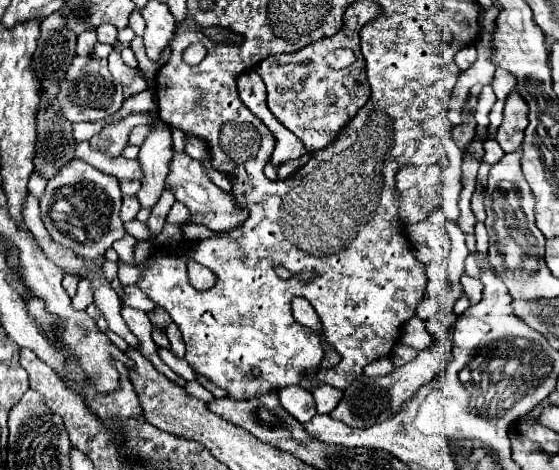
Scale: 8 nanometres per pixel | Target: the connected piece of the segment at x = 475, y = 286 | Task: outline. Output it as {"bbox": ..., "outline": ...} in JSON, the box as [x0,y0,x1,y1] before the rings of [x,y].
{"bbox":[462,277,484,306],"outline":[[[464,277],[462,283],[464,283],[464,293],[467,293],[471,306],[476,305],[482,299],[484,289],[482,281],[480,279],[468,279],[468,277]]]}

